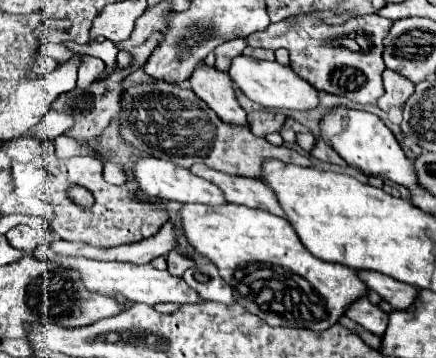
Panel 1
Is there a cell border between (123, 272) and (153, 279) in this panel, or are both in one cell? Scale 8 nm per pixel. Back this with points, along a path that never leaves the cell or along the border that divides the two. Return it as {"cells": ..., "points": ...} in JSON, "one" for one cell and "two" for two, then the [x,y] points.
{"cells":"one","points":[[138,281]]}

